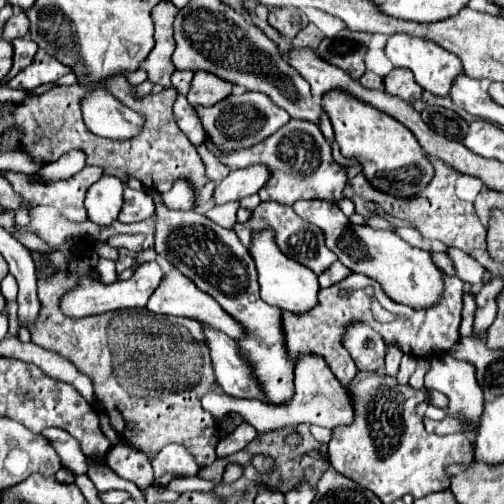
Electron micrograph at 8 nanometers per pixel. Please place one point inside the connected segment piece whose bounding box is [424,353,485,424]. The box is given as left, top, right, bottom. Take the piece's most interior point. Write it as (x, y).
(455, 378)

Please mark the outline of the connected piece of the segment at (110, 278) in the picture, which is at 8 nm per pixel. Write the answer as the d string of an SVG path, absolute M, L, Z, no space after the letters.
M99 260L97 264L97 274L99 274L99 280L103 284L111 284L117 280L117 272L115 272L115 262L111 260Z

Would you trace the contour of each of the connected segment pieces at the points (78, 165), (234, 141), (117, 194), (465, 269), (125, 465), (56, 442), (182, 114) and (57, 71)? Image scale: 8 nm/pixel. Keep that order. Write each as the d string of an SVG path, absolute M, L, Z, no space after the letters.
M71 150L71 152L65 152L59 160L47 164L45 168L41 168L39 174L49 178L49 180L69 178L69 176L77 174L85 166L85 160L87 160L87 156L85 156L83 150Z
M243 92L231 94L229 98L217 102L215 106L195 106L203 126L207 128L209 136L221 146L221 150L239 150L249 148L257 142L263 142L267 136L277 132L283 124L291 120L291 116L273 104L265 94L259 92Z
M101 176L89 190L85 198L85 208L89 220L107 226L117 220L123 206L125 182L117 176Z
M447 248L447 256L451 258L451 262L453 262L453 266L455 266L455 272L457 272L457 276L459 276L463 282L479 284L479 282L483 280L485 268L483 268L477 260L469 258L465 252L461 252L461 250L457 250L457 248Z
M119 442L109 454L107 454L107 466L119 474L125 480L131 480L137 484L137 488L145 494L147 488L151 488L153 480L153 468L145 454L139 454L139 450L127 446L125 442Z
M51 428L51 430L45 430L41 434L53 442L53 446L55 446L55 450L57 450L63 466L69 466L75 474L87 472L85 456L81 454L81 444L69 432Z
M177 96L175 100L175 120L177 120L177 126L185 132L185 136L193 142L193 146L201 146L203 144L203 126L195 114L195 110L191 108L191 104L187 102L187 98L183 96Z
M43 48L37 50L37 58L33 60L33 66L27 66L21 70L15 78L7 82L9 88L19 88L19 90L35 90L41 84L57 82L61 76L69 74L71 68L61 64L57 58L49 56Z

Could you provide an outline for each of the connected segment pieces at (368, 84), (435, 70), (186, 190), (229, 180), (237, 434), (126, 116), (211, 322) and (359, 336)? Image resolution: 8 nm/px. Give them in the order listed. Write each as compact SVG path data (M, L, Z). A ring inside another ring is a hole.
M367 70L367 74L363 74L359 82L361 82L365 88L371 88L371 90L383 90L383 88L385 88L383 80L385 80L383 76L379 76L379 74L375 74L375 72Z
M393 34L389 36L387 44L385 44L385 54L387 58L391 60L391 64L395 68L409 68L413 74L415 74L415 82L423 88L423 90L429 90L437 96L447 96L449 94L449 86L453 84L453 78L463 72L463 66L461 66L461 60L443 50L441 46L437 46L435 42L429 42L427 38L419 38L419 36L411 36L411 34Z
M175 182L169 192L161 194L161 200L169 210L193 210L195 208L195 194L187 182Z
M247 166L241 170L233 170L213 192L215 204L227 204L233 200L247 198L257 194L259 188L269 180L267 166Z
M243 422L227 437L220 439L216 446L217 459L229 456L242 450L256 437L256 430L250 424Z
M97 88L95 92L87 94L83 100L83 120L87 128L111 140L125 140L139 132L143 118L123 106L117 98L113 98L105 88Z
M173 268L163 280L161 284L157 286L157 290L153 292L153 296L149 298L149 304L146 308L149 308L149 312L153 314L165 314L165 315L175 315L175 316L187 316L187 318L193 318L197 320L199 324L203 326L209 326L213 330L219 330L223 334L227 334L229 338L245 338L245 330L243 326L233 320L233 316L229 316L213 298L209 298L209 294L205 294L203 290L199 290L195 286L195 282L191 278L187 278L185 274L181 274L177 268Z
M349 326L345 330L345 348L357 362L359 370L383 370L387 346L383 338L369 326Z

